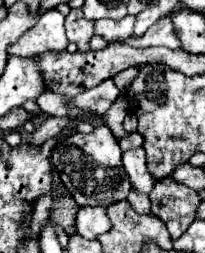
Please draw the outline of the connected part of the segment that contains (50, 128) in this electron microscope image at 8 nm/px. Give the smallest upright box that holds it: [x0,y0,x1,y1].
[30,117,68,147]

